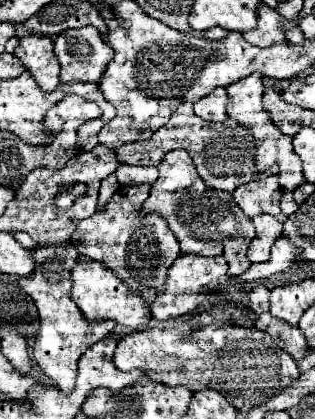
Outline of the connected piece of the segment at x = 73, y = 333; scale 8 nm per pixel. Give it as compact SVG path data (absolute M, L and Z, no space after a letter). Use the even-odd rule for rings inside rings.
M52 260L52 262L36 262L32 276L28 278L18 278L18 286L32 296L38 314L40 314L40 328L38 336L34 340L34 360L38 362L40 370L52 378L52 382L60 388L72 392L72 386L76 382L76 364L78 358L88 350L92 344L102 340L104 336L114 332L114 322L100 322L100 324L90 324L82 314L80 308L72 302L70 298L70 288L72 288L72 272L66 270L64 262Z

